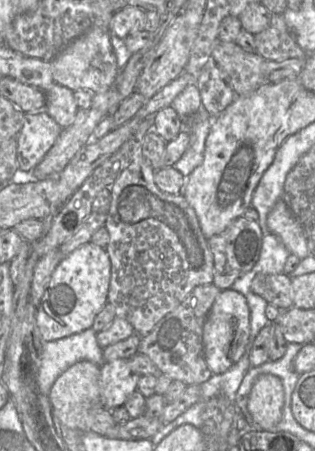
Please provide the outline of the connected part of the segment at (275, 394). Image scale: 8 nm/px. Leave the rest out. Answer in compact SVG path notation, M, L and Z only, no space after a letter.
M261 374L254 382L248 400L248 411L260 429L270 431L283 414L284 388L280 378Z

